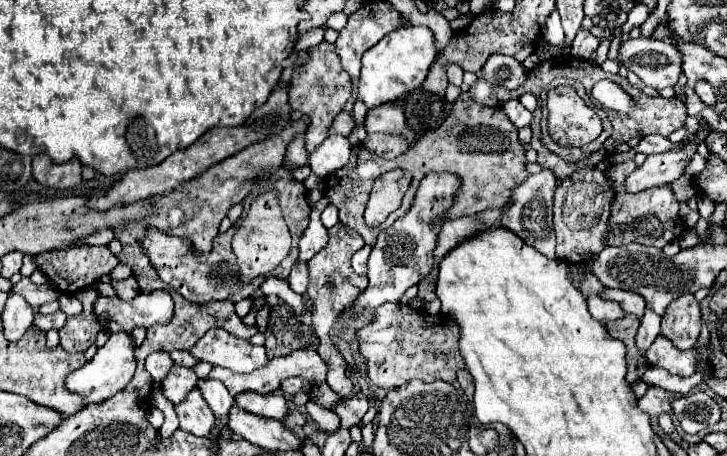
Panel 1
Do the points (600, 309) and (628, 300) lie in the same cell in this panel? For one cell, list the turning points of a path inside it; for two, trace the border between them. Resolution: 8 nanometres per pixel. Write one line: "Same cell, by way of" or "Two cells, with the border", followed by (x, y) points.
Two cells, with the border (601, 297), (605, 298), (606, 300), (615, 300), (616, 302), (618, 302), (618, 304), (620, 304), (622, 310), (624, 310), (625, 313)

